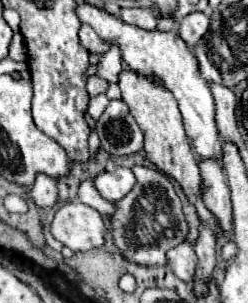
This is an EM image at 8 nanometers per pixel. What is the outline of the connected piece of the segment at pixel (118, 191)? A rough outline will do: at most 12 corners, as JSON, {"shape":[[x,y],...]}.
{"shape":[[117,167],[95,177],[107,201],[119,201],[135,185],[131,169]]}

